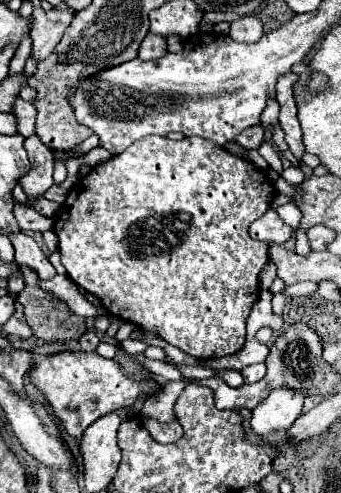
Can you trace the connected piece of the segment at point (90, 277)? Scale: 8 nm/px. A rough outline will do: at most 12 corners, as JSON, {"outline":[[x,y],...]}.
{"outline":[[147,135],[55,213],[107,315],[233,355],[273,183]]}

